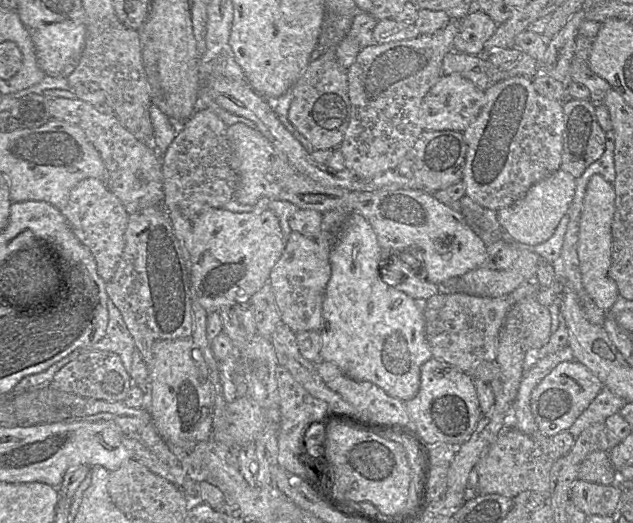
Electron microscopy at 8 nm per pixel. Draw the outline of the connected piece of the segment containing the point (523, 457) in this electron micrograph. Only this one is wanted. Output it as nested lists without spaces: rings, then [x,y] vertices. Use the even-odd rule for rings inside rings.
[[[504,426],[476,465],[479,482],[477,493],[497,493],[514,498],[523,491],[535,490],[547,495],[549,502],[550,471],[553,463],[531,436],[514,426]]]

